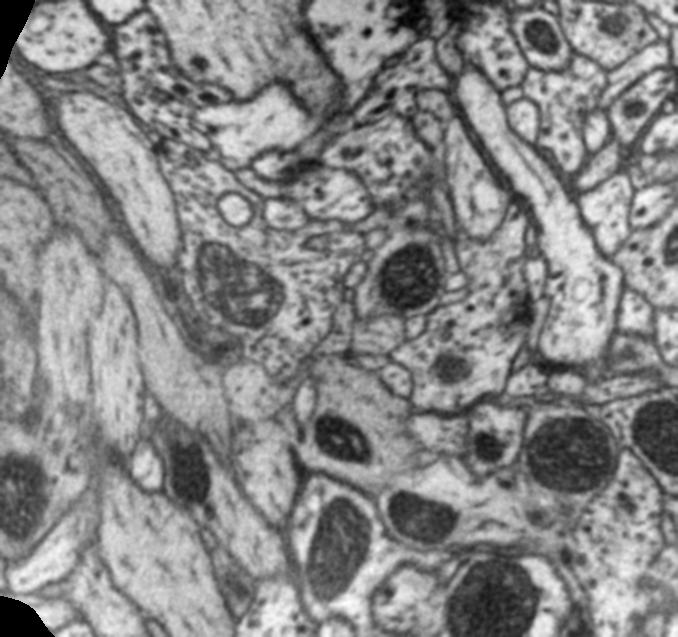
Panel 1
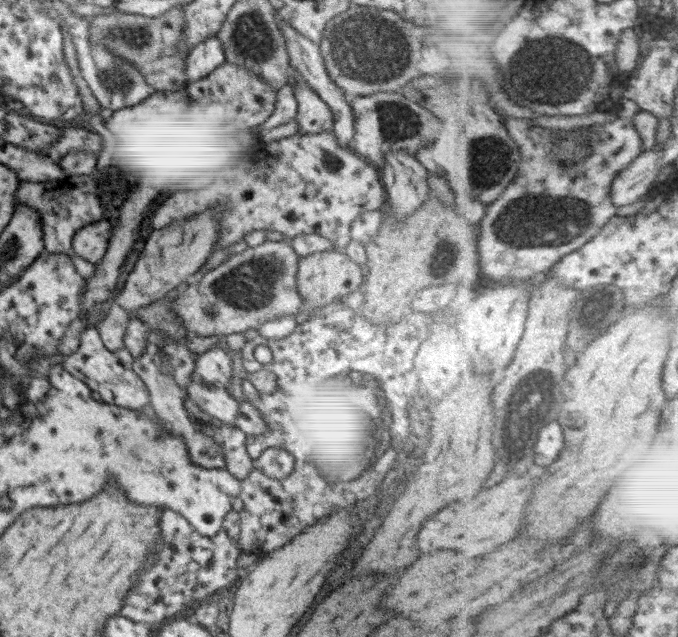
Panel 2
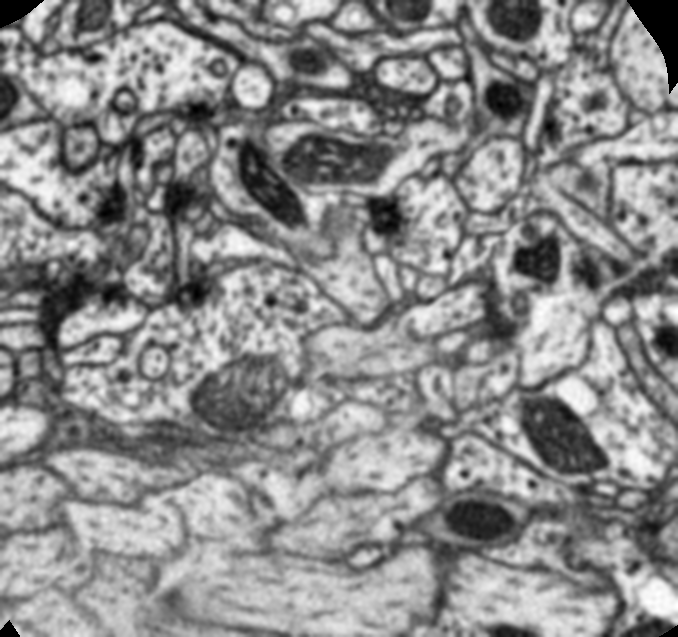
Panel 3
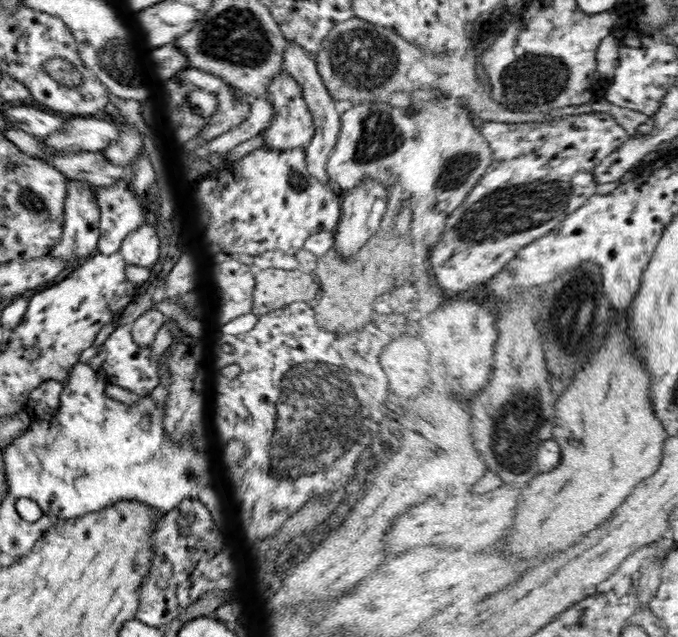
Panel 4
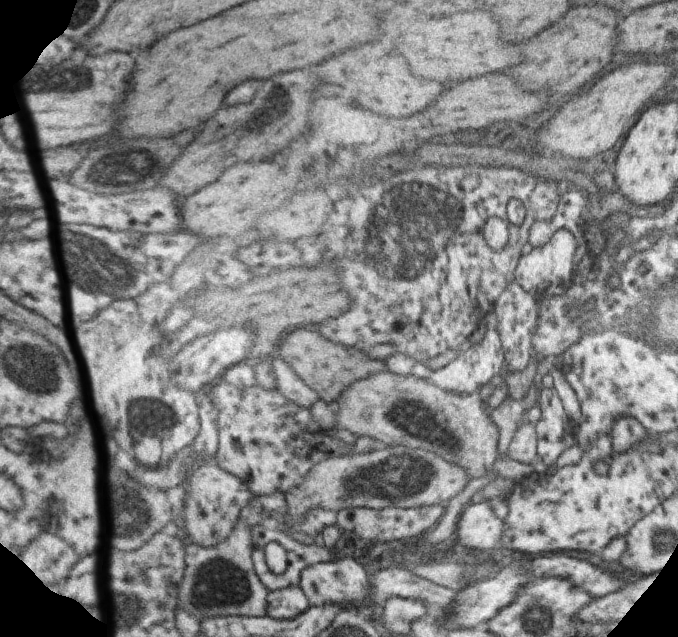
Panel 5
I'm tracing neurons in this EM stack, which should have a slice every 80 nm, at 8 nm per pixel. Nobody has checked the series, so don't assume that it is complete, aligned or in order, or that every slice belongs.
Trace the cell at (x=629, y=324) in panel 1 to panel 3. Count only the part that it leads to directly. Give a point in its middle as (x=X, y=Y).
(x=449, y=63)

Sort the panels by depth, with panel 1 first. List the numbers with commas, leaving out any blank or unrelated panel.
1, 2, 4, 5, 3

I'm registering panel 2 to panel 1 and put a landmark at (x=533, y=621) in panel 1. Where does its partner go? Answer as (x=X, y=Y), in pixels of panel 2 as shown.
(x=553, y=31)

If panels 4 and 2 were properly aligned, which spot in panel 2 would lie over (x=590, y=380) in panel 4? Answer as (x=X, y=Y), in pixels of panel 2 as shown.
(x=599, y=358)

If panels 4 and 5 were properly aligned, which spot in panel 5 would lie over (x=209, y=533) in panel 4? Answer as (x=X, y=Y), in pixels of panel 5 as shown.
(x=578, y=253)

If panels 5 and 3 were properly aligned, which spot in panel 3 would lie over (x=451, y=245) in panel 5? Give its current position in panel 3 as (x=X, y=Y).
(x=209, y=367)

